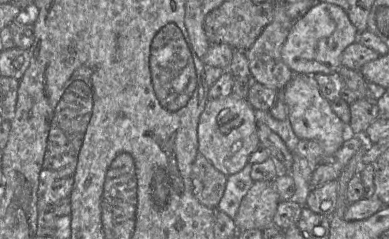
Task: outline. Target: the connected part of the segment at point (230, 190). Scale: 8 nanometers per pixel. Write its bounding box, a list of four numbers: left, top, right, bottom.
[216,163,254,218]

